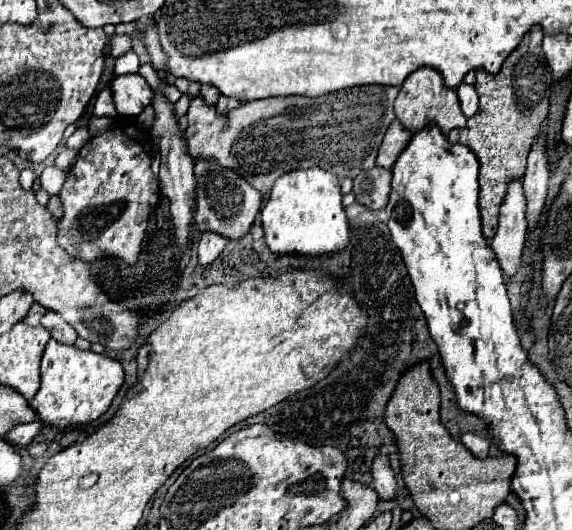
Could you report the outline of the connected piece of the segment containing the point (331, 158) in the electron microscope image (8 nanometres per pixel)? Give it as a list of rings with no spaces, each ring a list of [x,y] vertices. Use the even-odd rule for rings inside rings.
[[[368,85],[368,87],[350,87],[326,93],[322,97],[270,97],[258,101],[258,133],[244,133],[254,123],[246,123],[236,113],[218,113],[216,105],[208,105],[202,97],[196,97],[188,109],[188,129],[186,141],[192,157],[204,155],[214,157],[222,167],[230,167],[240,177],[244,177],[250,185],[254,185],[262,195],[268,195],[272,189],[272,181],[286,171],[306,169],[306,167],[322,167],[338,177],[356,177],[360,171],[374,167],[376,153],[380,141],[394,121],[394,99],[398,95],[398,87],[390,85]]]

